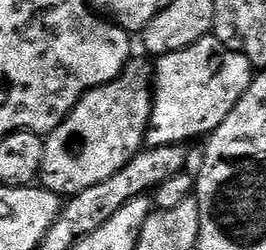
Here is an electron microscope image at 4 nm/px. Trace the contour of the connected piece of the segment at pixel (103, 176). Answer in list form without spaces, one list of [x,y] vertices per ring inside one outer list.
[[[136,55],[129,60],[128,64],[120,74],[114,78],[110,83],[106,83],[102,87],[94,87],[78,104],[72,108],[70,115],[60,126],[47,134],[44,137],[44,154],[42,155],[42,167],[40,168],[40,176],[38,178],[39,184],[43,188],[48,189],[52,193],[58,194],[60,198],[67,199],[78,195],[82,191],[86,191],[86,187],[95,187],[98,183],[103,183],[104,180],[110,179],[110,175],[118,175],[118,171],[122,171],[122,167],[126,167],[126,163],[130,163],[130,159],[134,159],[134,155],[139,153],[141,149],[145,148],[144,136],[148,130],[150,123],[150,115],[152,114],[152,91],[154,88],[154,65],[147,56]]]

